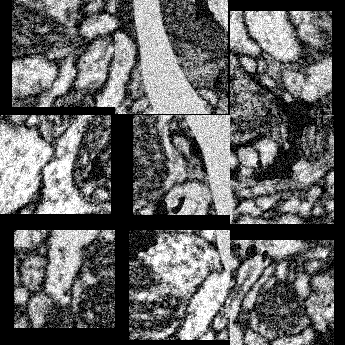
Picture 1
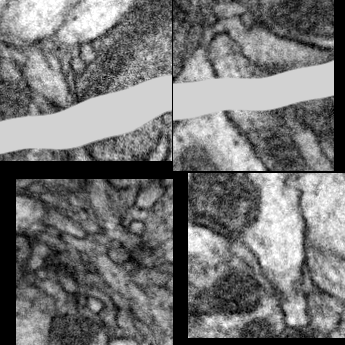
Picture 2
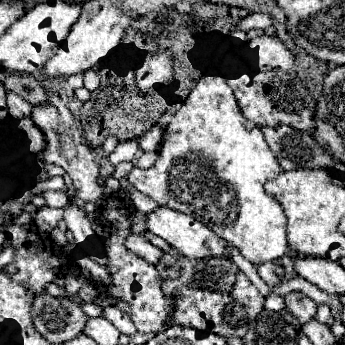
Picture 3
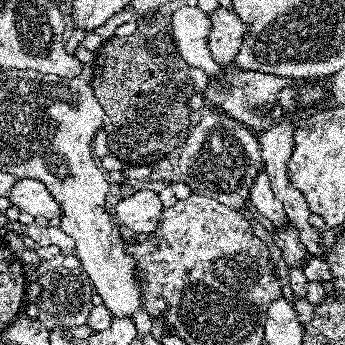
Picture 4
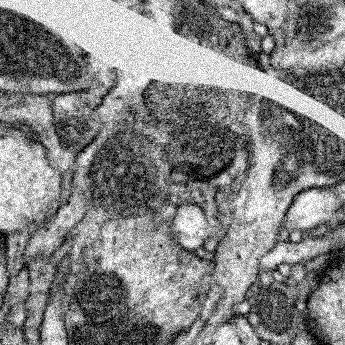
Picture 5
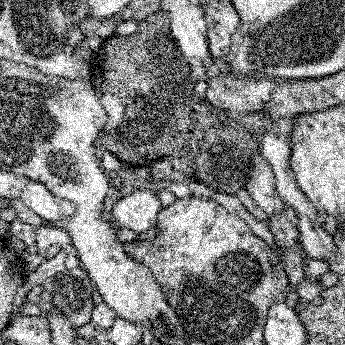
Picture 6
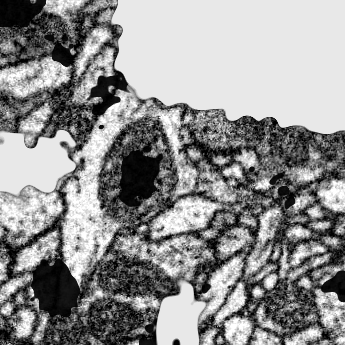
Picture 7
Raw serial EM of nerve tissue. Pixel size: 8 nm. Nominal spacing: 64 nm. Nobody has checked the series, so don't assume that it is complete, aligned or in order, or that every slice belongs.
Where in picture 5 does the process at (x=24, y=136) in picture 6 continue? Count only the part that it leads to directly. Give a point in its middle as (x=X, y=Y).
(x=310, y=136)

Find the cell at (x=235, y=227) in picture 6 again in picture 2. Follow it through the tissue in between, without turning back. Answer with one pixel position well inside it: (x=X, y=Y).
(x=234, y=312)

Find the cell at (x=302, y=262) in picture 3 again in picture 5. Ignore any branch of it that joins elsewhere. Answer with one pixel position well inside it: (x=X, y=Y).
(x=61, y=224)

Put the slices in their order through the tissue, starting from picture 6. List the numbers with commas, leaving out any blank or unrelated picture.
6, 4, 5, 1, 7, 2, 3

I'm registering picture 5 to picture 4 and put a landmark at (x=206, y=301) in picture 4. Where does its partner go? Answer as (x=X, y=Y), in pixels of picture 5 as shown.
(x=124, y=329)

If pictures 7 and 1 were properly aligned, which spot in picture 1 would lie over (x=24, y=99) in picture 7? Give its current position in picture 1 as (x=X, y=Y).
(x=22, y=93)

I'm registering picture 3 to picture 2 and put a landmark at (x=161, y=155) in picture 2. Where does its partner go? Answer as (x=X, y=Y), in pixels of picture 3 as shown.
(x=155, y=140)

